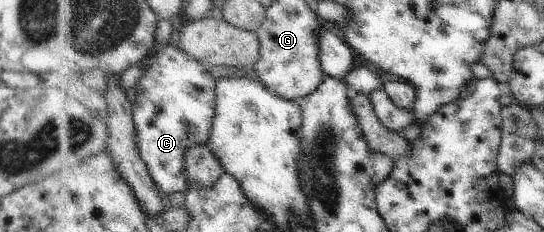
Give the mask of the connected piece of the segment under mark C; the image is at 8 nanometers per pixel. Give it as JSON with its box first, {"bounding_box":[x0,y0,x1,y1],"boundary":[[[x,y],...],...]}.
{"bounding_box":[134,44,218,195],"boundary":[[[168,44],[158,51],[137,83],[134,113],[141,156],[156,185],[170,195],[190,190],[186,171],[188,153],[197,146],[208,144],[213,136],[218,83],[205,65],[205,62],[190,56],[181,46]]]}

